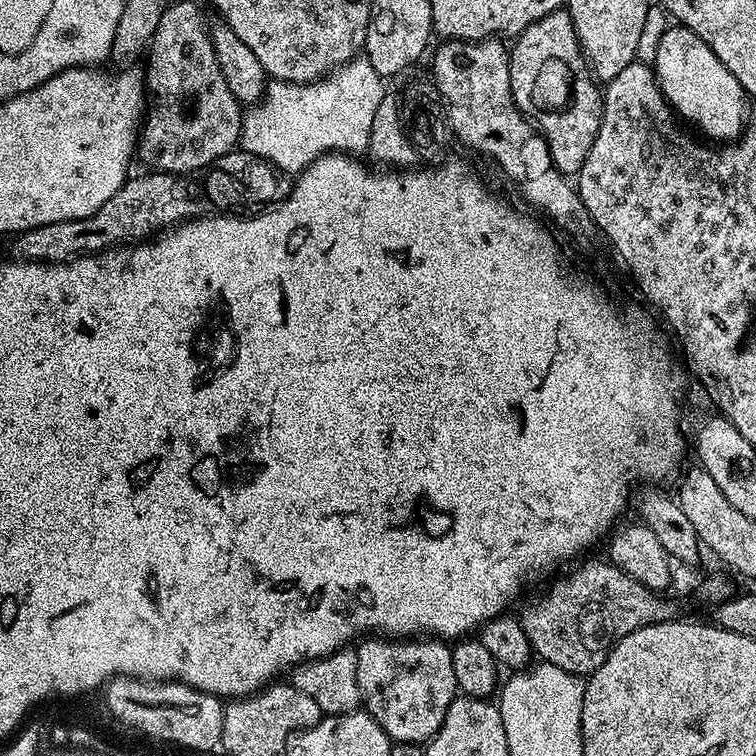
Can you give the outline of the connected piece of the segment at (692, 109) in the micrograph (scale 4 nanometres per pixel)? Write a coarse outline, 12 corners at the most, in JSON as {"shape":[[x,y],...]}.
{"shape":[[669,26],[654,71],[681,121],[716,142],[743,132],[738,78],[698,34]]}

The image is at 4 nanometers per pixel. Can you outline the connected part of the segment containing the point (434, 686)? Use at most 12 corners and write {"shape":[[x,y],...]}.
{"shape":[[364,638],[358,690],[393,742],[439,734],[458,695],[443,639]]}

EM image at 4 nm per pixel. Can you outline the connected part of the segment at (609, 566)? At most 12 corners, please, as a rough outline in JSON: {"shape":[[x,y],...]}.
{"shape":[[590,560],[518,619],[543,663],[589,676],[677,602]]}

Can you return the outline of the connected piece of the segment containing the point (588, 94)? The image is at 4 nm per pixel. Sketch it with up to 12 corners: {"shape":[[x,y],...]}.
{"shape":[[566,10],[526,26],[508,65],[556,169],[579,173],[604,97]]}

